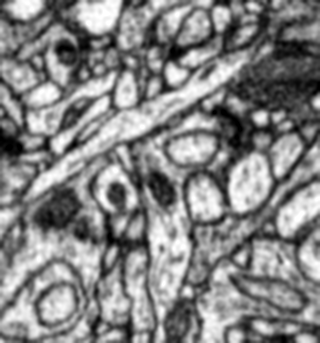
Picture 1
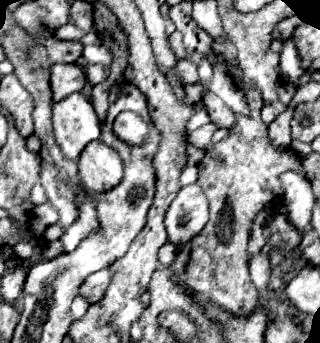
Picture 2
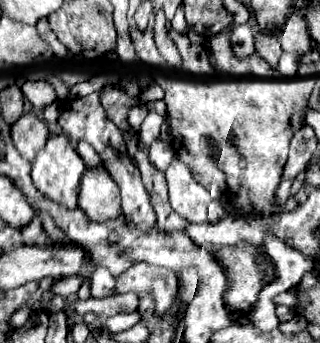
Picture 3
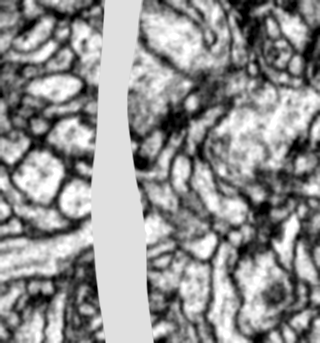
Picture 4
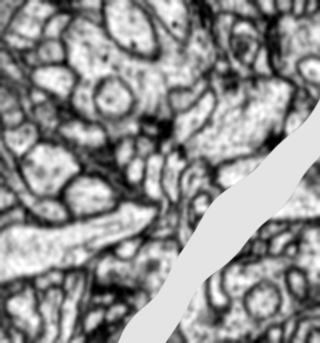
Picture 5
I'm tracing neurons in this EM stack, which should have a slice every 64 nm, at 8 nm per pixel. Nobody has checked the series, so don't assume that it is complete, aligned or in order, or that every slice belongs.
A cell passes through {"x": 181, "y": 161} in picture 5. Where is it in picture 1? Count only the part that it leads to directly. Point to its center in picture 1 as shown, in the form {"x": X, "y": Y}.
{"x": 115, "y": 191}

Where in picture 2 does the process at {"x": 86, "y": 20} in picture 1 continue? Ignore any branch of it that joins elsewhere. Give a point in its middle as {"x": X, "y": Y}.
{"x": 290, "y": 66}

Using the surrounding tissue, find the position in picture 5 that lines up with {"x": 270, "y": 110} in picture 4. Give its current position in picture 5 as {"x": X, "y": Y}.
{"x": 248, "y": 106}

